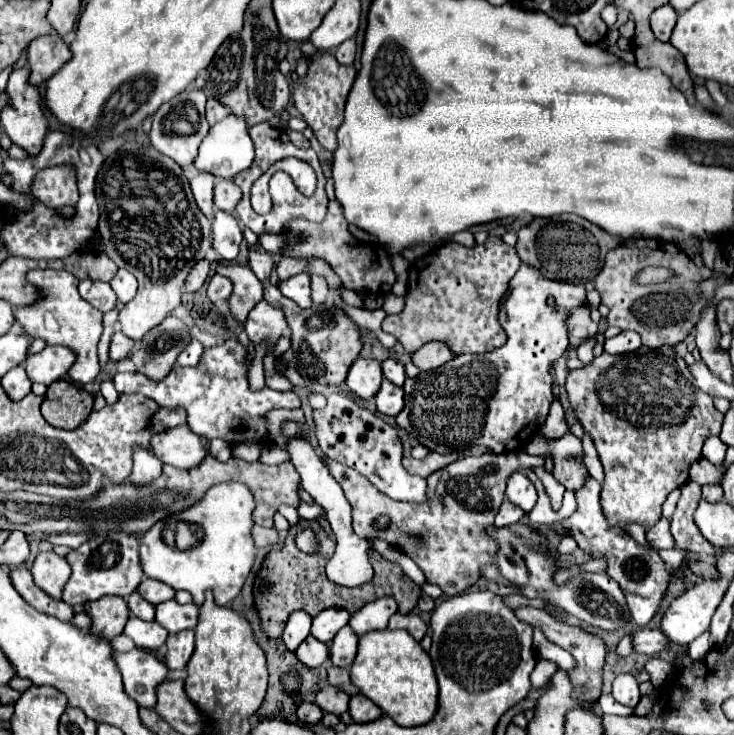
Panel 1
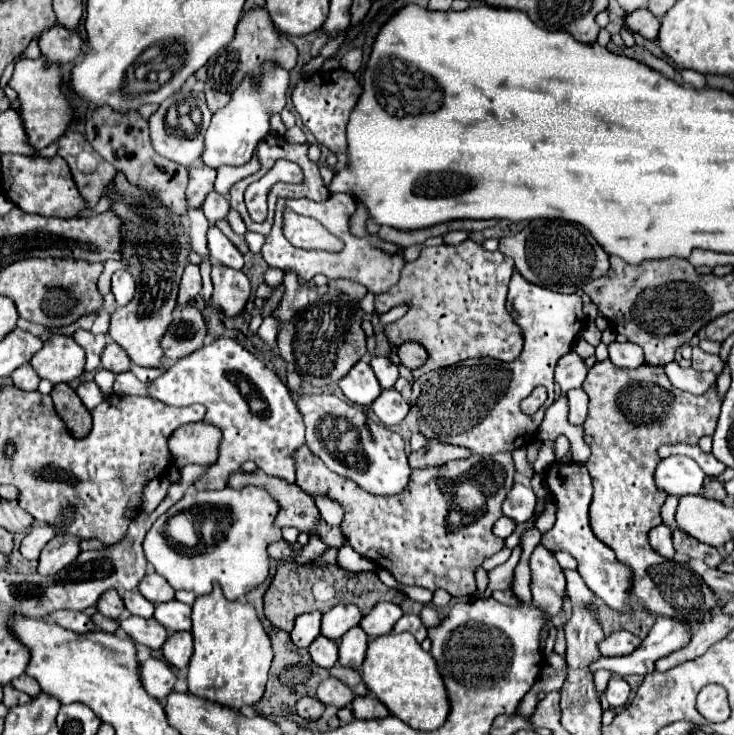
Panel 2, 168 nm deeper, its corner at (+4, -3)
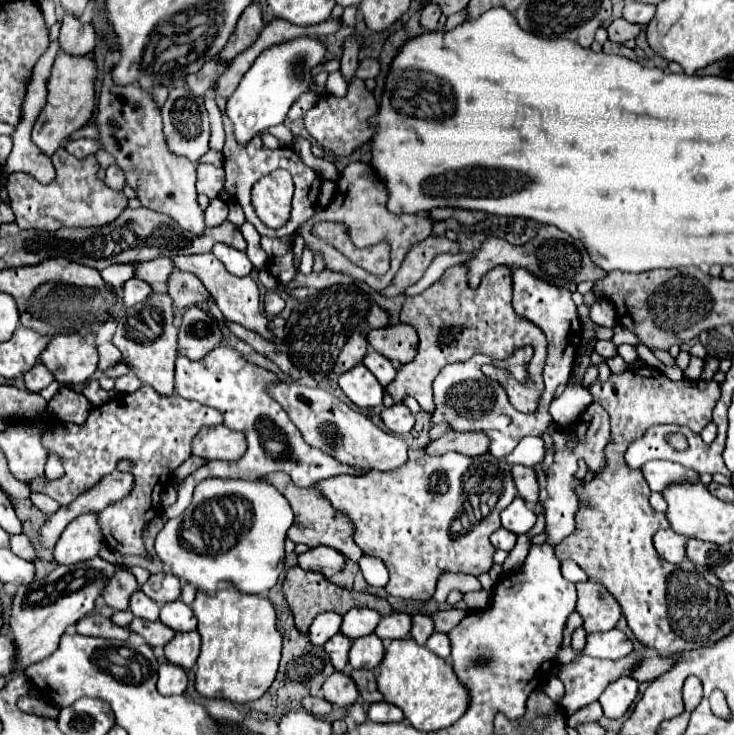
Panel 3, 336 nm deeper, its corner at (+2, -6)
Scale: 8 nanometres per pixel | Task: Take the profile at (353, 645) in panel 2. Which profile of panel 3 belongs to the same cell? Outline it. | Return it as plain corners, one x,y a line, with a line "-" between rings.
374,633
366,637
358,637
352,641
350,649
350,665
354,669
374,669
382,661
384,645

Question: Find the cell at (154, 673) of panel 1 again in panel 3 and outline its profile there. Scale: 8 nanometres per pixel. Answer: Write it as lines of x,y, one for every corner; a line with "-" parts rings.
164,663
158,669
158,691
162,695
182,695
186,691
188,677
182,667

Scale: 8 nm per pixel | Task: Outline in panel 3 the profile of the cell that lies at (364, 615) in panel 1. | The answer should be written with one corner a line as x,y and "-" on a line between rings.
392,613
380,619
378,627
376,627
376,635
384,641
392,641
392,639
402,639
408,637
412,627
412,617
408,613

